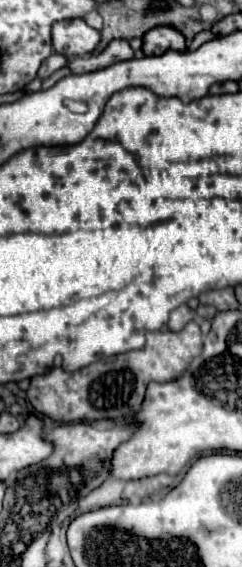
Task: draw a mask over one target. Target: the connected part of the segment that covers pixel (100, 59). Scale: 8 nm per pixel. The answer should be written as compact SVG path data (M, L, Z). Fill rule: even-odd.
M111 40L103 52L91 54L89 58L69 60L67 66L71 68L73 74L87 74L87 72L107 68L107 66L121 62L121 60L131 60L131 58L133 58L133 50L127 40Z

